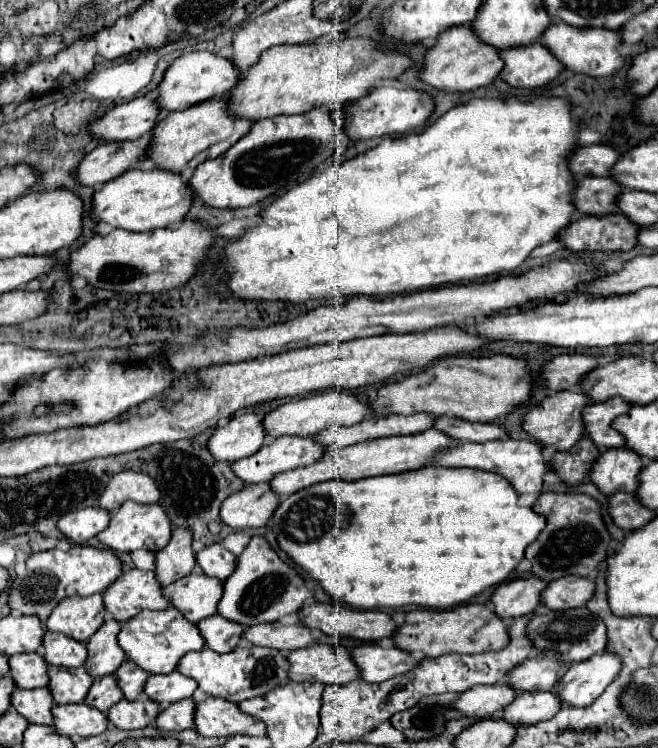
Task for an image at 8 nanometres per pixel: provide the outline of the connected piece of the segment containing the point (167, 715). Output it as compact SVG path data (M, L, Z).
M194 697L176 701L172 705L166 705L160 711L156 727L160 727L162 731L192 729L194 727L194 713L196 713L196 701L194 701Z

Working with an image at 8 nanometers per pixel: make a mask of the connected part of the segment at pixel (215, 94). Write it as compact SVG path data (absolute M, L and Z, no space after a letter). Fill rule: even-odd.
M194 51L186 53L166 69L162 83L156 87L156 105L160 111L178 111L178 109L188 109L196 103L204 103L208 99L220 99L224 97L238 81L238 69L232 65L230 59L218 57L208 51Z

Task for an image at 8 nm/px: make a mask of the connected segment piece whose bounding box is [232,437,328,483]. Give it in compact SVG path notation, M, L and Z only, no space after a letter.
M278 437L258 453L234 461L232 469L246 483L264 483L278 473L320 461L326 449L314 437Z

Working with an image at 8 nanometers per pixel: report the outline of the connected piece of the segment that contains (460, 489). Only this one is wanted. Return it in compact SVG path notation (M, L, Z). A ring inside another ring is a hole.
M430 465L424 469L418 469L422 473L396 473L396 475L380 475L380 477L366 477L360 481L324 481L310 485L308 489L302 489L300 493L294 493L292 497L286 497L280 501L274 517L272 527L276 531L276 539L280 549L284 549L294 563L298 563L312 579L316 579L324 591L328 591L334 599L344 601L356 609L384 609L384 607L404 607L404 605L422 605L422 607L434 607L434 609L450 609L456 607L478 593L482 593L488 587L500 585L524 559L524 551L530 543L536 541L540 531L546 525L546 517L536 513L532 507L518 505L518 493L512 489L510 481L500 477L498 473L488 473L480 469L452 469L442 465Z

